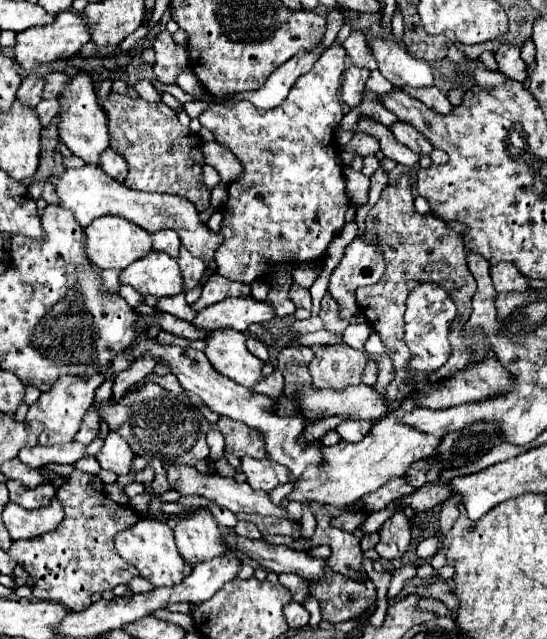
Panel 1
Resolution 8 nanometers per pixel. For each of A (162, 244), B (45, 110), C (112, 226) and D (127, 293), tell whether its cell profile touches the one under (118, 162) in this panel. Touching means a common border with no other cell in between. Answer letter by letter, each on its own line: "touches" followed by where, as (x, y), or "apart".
A: apart
B: apart
C: apart
D: apart

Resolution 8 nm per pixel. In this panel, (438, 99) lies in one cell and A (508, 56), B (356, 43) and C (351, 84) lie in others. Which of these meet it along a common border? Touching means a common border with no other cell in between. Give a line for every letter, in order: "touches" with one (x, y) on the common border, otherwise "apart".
A: apart
B: apart
C: apart

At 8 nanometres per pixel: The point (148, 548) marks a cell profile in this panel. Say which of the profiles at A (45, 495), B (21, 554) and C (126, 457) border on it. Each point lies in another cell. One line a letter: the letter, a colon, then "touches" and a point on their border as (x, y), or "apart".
A: apart
B: touches (117, 550)
C: apart

